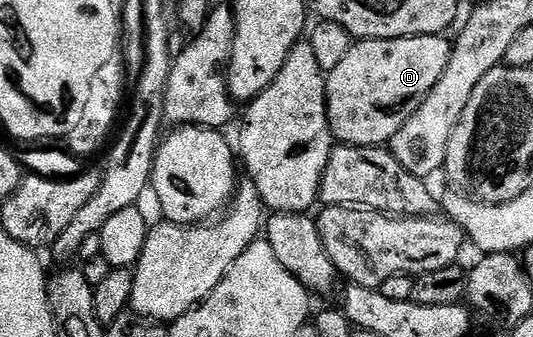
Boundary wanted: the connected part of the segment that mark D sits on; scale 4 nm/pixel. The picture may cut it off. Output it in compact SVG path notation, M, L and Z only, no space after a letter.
M422 35L421 37L403 37L402 39L382 39L381 41L362 41L357 40L353 44L350 55L346 55L346 59L342 59L342 63L338 63L338 67L334 67L334 71L330 71L326 75L324 86L326 87L326 107L328 108L328 122L332 128L333 138L341 145L375 145L384 147L391 142L394 135L398 135L398 131L402 131L402 127L410 119L410 115L414 115L414 111L418 111L418 107L427 99L434 87L440 79L443 72L446 71L446 65L450 63L452 55L453 42L447 41L447 36Z

